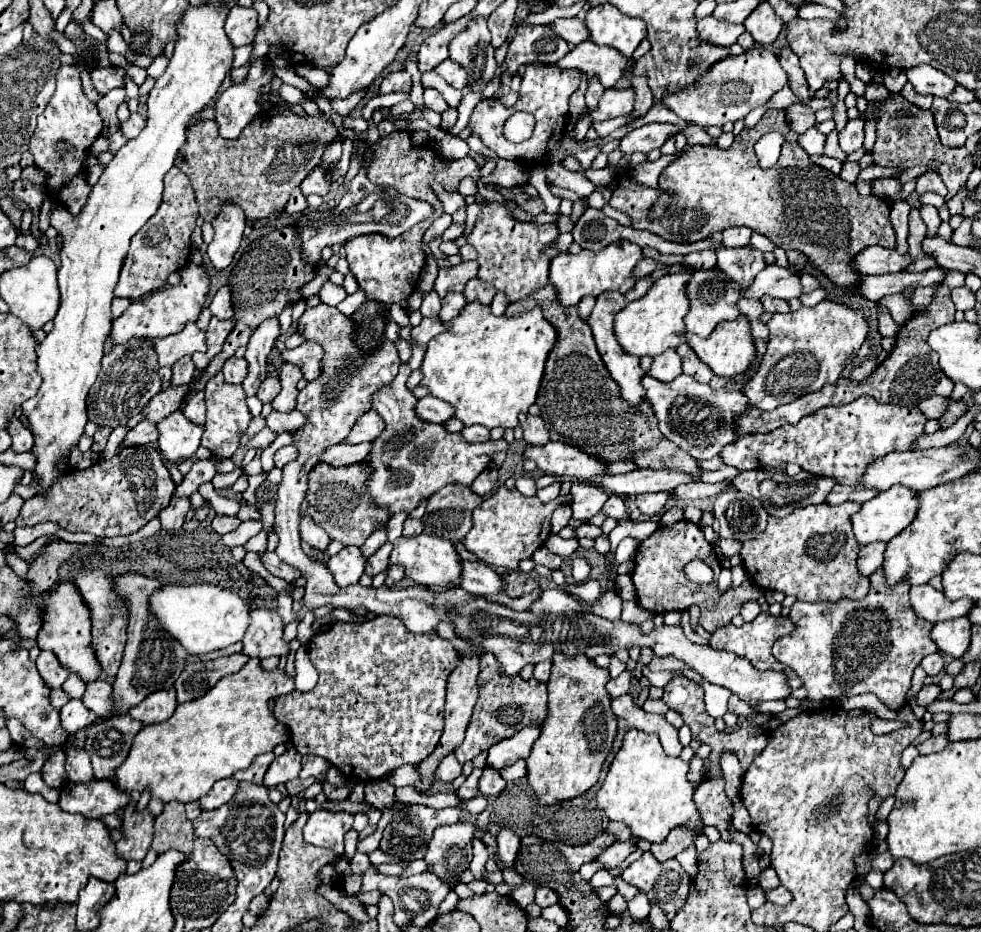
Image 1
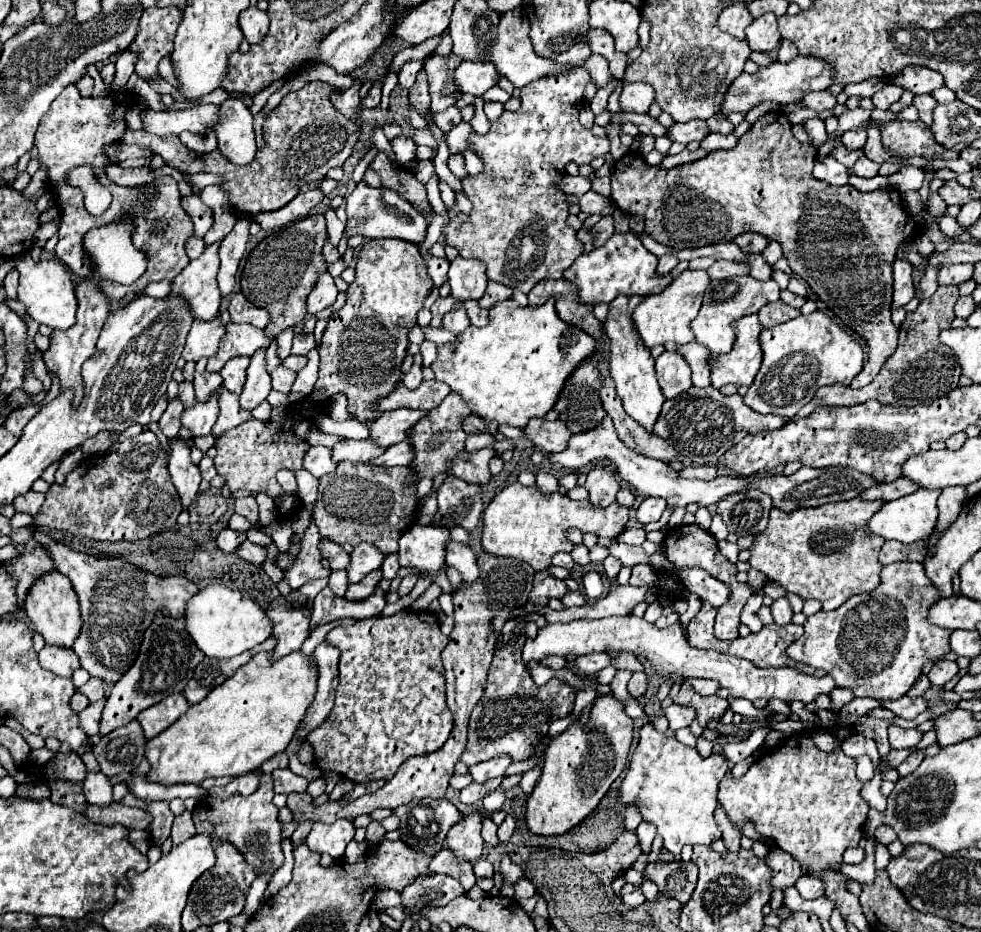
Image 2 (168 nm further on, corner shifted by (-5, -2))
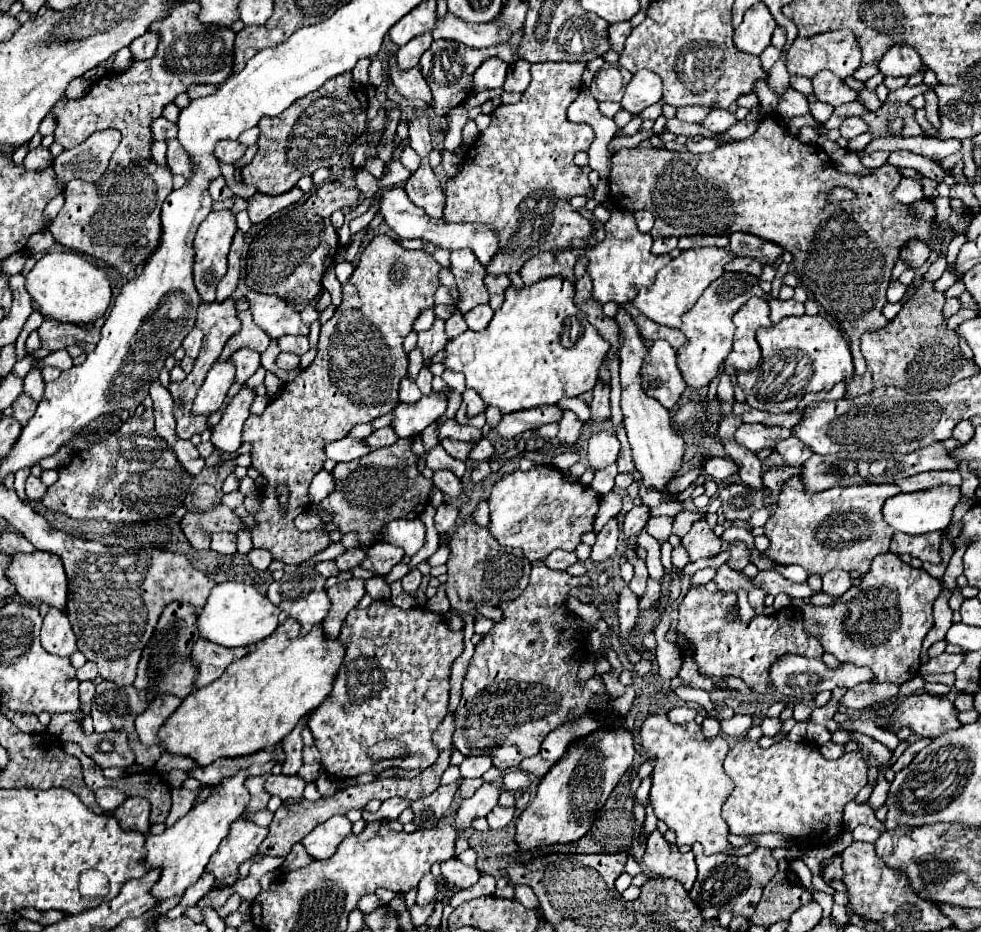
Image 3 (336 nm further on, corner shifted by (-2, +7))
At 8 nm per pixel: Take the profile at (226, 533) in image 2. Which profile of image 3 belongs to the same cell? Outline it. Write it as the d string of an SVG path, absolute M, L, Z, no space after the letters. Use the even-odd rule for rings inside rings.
M216 533L212 535L212 551L220 555L234 555L236 553L236 535L234 533Z

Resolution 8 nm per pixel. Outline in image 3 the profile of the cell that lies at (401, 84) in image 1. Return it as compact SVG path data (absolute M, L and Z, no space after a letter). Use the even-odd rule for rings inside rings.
M422 33L422 35L410 39L404 47L398 49L398 65L400 65L402 69L416 67L418 61L420 61L420 57L422 57L422 53L430 49L432 41L434 41L434 39L432 39L432 33Z

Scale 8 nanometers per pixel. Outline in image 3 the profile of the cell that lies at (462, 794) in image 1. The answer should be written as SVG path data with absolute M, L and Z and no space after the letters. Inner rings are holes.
M464 779L462 785L460 785L460 795L462 795L464 799L470 797L470 795L474 795L474 791L476 791L482 783L484 783L482 779Z

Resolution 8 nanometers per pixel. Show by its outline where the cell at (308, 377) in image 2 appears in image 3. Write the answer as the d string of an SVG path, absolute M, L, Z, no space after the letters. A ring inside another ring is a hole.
M250 291L246 295L250 301L250 311L254 313L254 323L262 327L272 339L282 335L308 335L310 325L302 323L300 313L292 303L278 299L278 295L262 295Z

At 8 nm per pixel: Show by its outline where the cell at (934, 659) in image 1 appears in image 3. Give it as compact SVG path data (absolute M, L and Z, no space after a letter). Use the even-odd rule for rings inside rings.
M942 653L936 659L930 659L928 663L924 663L920 669L924 673L954 673L962 661L964 661L964 653L958 653L958 655Z

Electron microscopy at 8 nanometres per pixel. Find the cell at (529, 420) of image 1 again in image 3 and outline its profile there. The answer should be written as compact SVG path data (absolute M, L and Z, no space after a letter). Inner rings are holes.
M564 411L562 421L560 421L560 431L558 431L560 443L574 445L582 435L582 427L584 427L584 423L572 411Z

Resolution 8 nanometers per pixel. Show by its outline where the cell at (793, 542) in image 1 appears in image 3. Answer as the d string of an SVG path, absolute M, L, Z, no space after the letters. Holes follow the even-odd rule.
M794 475L782 485L778 509L764 525L764 535L770 539L766 555L778 565L800 565L810 575L826 575L832 569L858 569L866 575L872 559L890 547L894 529L882 519L882 503L898 493L898 485L864 483L806 495Z

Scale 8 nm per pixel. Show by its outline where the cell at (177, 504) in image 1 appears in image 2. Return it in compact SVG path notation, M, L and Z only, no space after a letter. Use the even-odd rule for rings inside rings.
M171 438L169 474L179 492L183 510L189 510L189 506L197 500L201 474L199 474L199 468L189 458L189 446L179 438Z

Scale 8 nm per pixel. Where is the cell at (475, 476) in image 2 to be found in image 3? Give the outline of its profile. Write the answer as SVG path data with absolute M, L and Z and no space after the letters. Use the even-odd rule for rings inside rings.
M444 439L442 441L442 447L456 459L460 461L468 461L468 453L474 445L468 445L468 443L462 443L462 441L454 441L454 439Z

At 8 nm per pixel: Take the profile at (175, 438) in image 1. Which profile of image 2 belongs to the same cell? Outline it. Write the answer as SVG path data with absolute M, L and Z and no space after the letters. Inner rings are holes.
M213 394L207 404L195 404L193 408L187 408L181 414L181 428L187 428L193 434L193 438L207 436L217 420L217 414L219 408L217 408L217 398Z

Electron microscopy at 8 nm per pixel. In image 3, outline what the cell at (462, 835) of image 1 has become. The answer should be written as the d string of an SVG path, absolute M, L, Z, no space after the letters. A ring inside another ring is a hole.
M484 783L470 799L464 799L458 815L456 815L456 829L468 829L472 825L472 819L478 815L488 815L488 811L498 805L500 797L500 787L496 783Z

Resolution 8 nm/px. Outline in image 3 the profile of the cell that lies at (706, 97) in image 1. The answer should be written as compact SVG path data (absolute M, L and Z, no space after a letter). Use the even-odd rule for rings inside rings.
M846 29L828 31L826 35L814 35L810 39L798 37L788 51L788 73L792 73L792 75L814 77L818 71L828 69L834 75L846 79L846 77L852 77L854 71L860 67L862 67L862 49L858 47L854 33L846 31Z

